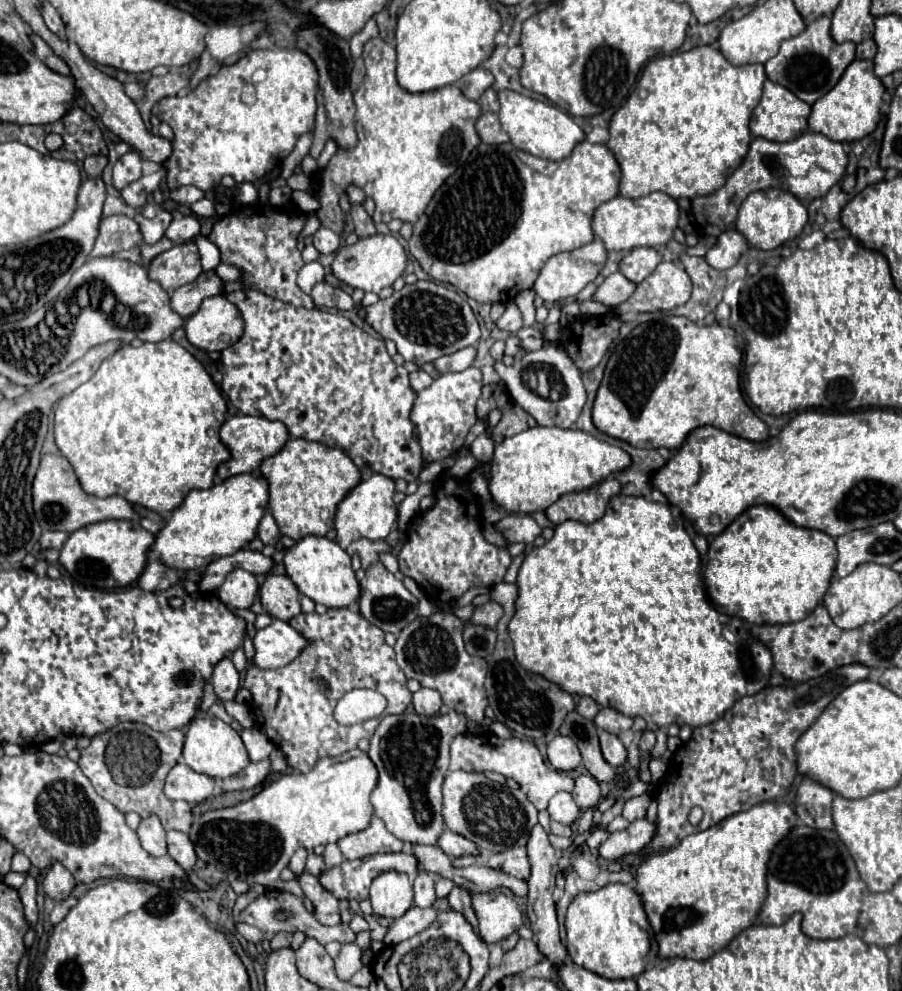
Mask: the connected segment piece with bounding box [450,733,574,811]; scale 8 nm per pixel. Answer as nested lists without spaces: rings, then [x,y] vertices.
[[[464,733],[458,735],[452,741],[450,747],[450,771],[494,771],[494,773],[502,773],[504,777],[512,777],[514,781],[520,783],[522,791],[528,795],[528,799],[536,805],[536,809],[546,809],[550,797],[554,797],[558,791],[572,791],[574,789],[574,779],[568,773],[556,771],[552,767],[548,767],[540,755],[540,751],[536,749],[536,745],[512,737],[512,739],[500,739],[496,735],[486,735],[486,737],[478,737],[472,733]]]

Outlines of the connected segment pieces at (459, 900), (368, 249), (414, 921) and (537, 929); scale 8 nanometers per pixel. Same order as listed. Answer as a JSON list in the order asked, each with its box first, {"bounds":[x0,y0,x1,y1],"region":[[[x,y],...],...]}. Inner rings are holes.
[{"bounds":[448,887,476,929],"region":[[[454,887],[452,893],[448,895],[448,903],[454,911],[462,913],[466,917],[466,921],[476,929],[476,915],[470,907],[470,893],[466,889],[460,889],[460,887]]]},{"bounds":[332,233,408,293],"region":[[[376,233],[376,235],[370,235],[370,237],[360,237],[354,245],[342,245],[336,251],[332,271],[340,281],[344,281],[350,287],[380,293],[380,289],[390,287],[404,273],[406,261],[408,261],[406,251],[394,235]]]},{"bounds":[384,907,436,945],"region":[[[410,907],[402,917],[394,919],[392,925],[388,927],[388,933],[384,937],[386,945],[396,945],[400,941],[406,941],[414,937],[416,933],[424,931],[436,921],[436,911],[430,909],[420,909],[420,907]]]},{"bounds":[526,823,566,967],"region":[[[540,823],[532,827],[530,839],[526,843],[528,849],[528,861],[532,867],[532,873],[528,877],[528,919],[530,919],[530,929],[538,937],[538,947],[540,951],[558,967],[564,957],[566,957],[566,947],[560,943],[558,935],[558,921],[556,921],[556,907],[552,901],[552,891],[554,891],[554,881],[556,881],[556,871],[558,871],[558,853],[548,841],[548,833],[542,829]]]}]

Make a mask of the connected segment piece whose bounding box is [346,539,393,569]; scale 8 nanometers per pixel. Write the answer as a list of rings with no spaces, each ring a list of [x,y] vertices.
[[[358,539],[350,543],[346,549],[350,555],[360,555],[362,569],[368,569],[378,559],[378,553],[392,552],[392,550],[386,541],[370,541],[370,539]]]

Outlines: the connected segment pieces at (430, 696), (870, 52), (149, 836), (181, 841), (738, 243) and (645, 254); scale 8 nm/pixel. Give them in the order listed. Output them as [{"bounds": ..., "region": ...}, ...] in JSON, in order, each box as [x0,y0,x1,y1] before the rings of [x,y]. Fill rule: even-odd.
[{"bounds":[412,689,442,715],"region":[[[420,689],[414,693],[414,701],[412,701],[414,709],[418,715],[436,715],[442,707],[442,699],[440,699],[440,693],[434,691],[434,689]]]},{"bounds":[856,39,876,59],"region":[[[866,39],[856,45],[856,59],[874,59],[874,55],[876,55],[874,39]]]},{"bounds":[138,815,166,857],"region":[[[156,815],[142,819],[142,823],[138,827],[138,837],[140,837],[142,847],[150,855],[156,855],[156,857],[166,855],[166,831]]]},{"bounds":[168,831,196,871],"region":[[[168,831],[168,855],[184,869],[190,871],[196,863],[196,853],[194,847],[188,839],[186,833],[180,831]]]},{"bounds":[706,229,748,269],"region":[[[728,229],[718,237],[718,243],[706,253],[706,261],[714,269],[730,269],[738,263],[742,253],[748,249],[744,235],[736,229]]]},{"bounds":[618,247,662,283],"region":[[[638,247],[638,249],[632,249],[626,257],[622,257],[622,261],[618,265],[618,271],[626,279],[630,279],[632,283],[640,283],[656,269],[656,265],[660,261],[662,261],[662,257],[656,249]]]}]

